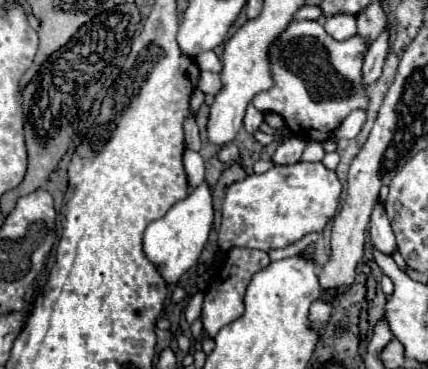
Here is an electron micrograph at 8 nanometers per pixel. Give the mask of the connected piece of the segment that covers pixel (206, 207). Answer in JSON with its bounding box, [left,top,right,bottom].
[144,180,214,284]

